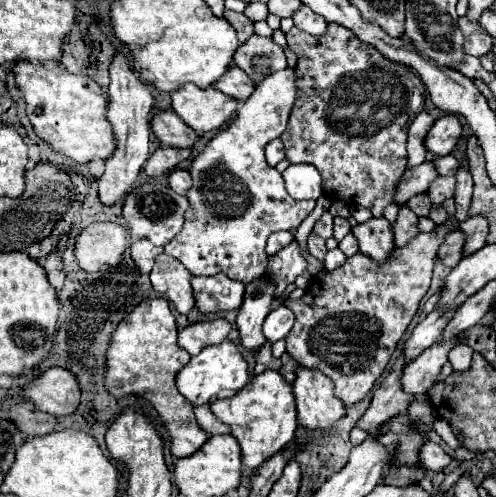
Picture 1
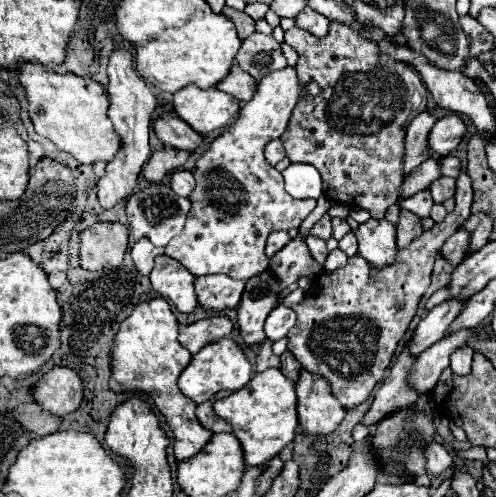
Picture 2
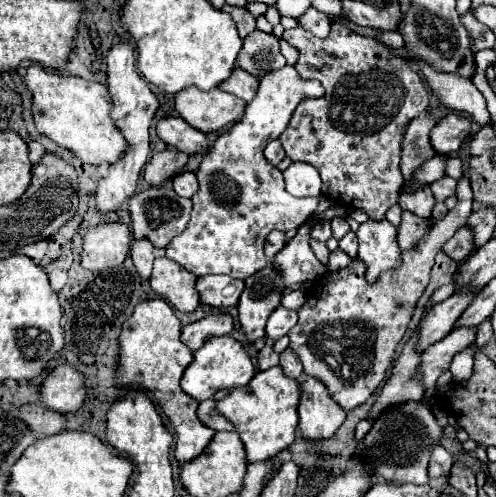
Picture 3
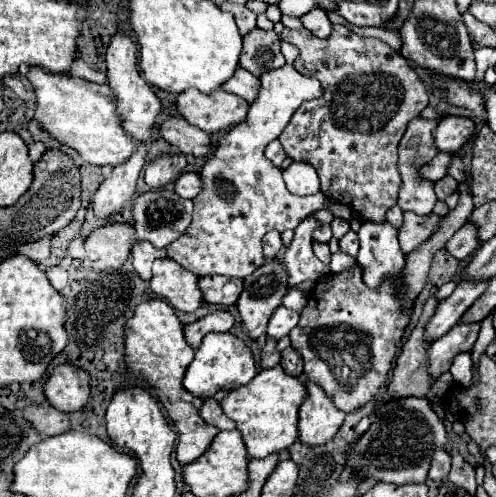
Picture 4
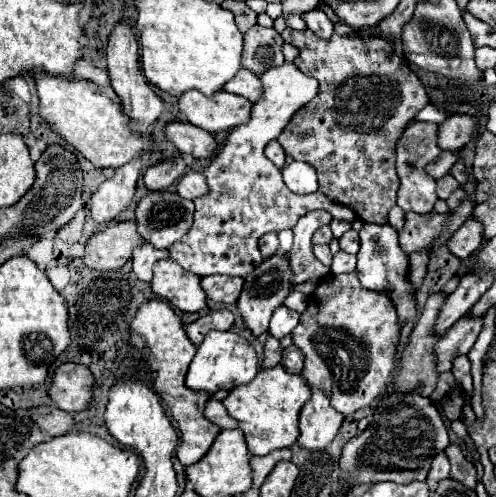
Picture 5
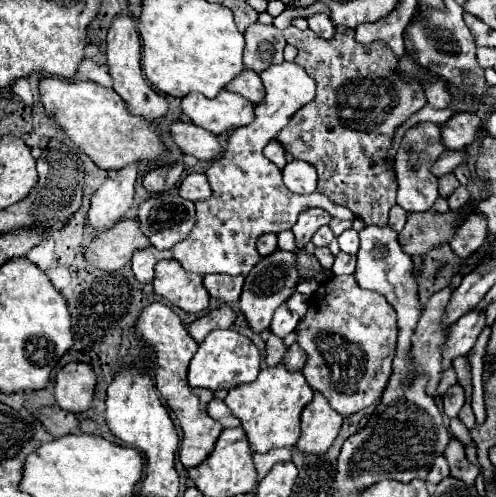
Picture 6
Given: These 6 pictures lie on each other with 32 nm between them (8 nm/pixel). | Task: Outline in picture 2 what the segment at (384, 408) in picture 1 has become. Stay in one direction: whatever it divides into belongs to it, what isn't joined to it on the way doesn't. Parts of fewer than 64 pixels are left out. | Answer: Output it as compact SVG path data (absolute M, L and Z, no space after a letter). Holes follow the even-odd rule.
M404 348L404 352L396 358L394 366L390 368L390 374L376 390L374 402L366 412L366 416L360 420L360 424L372 428L380 420L384 420L384 416L390 416L390 412L406 408L408 404L414 404L418 400L418 392L406 384L406 374L412 364L414 364L414 358L408 354L408 348Z

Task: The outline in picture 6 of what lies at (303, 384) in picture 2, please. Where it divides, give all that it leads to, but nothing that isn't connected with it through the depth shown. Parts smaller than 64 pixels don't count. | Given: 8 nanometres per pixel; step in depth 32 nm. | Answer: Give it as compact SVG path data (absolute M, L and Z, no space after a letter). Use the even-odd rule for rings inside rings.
M314 392L312 402L304 408L300 418L302 436L296 442L298 450L310 454L324 454L338 436L342 420L344 418L336 410L332 410L328 400L324 400L320 392Z

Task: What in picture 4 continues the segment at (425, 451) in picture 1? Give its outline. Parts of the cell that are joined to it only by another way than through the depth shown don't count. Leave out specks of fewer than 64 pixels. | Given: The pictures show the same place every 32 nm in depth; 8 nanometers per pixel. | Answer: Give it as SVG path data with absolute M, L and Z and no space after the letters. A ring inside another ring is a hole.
M438 448L434 450L432 454L432 464L430 464L430 472L428 472L428 478L430 480L440 480L440 478L446 478L448 472L450 472L450 454L444 450L444 448Z

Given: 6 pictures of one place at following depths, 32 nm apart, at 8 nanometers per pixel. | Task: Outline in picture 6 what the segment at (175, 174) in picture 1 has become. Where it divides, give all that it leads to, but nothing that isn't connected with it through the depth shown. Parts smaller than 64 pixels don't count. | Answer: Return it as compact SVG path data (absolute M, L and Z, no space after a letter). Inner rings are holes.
M192 172L192 174L188 174L188 176L180 182L178 194L180 194L182 198L186 198L186 200L196 202L196 200L208 198L208 196L212 194L212 190L210 190L210 184L208 184L208 180L206 180L204 174Z

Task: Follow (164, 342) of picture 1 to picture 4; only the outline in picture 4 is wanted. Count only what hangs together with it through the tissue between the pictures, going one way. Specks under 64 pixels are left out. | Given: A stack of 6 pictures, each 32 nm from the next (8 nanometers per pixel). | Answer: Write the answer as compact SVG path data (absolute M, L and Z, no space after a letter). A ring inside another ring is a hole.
M160 298L140 302L136 306L134 316L124 326L124 362L126 362L126 374L134 376L138 382L146 382L152 396L164 406L170 420L176 426L178 432L178 444L176 444L176 458L178 462L190 464L198 460L208 444L214 440L218 430L210 424L206 424L198 414L196 398L182 388L184 372L194 358L194 350L186 344L182 324L174 310Z

